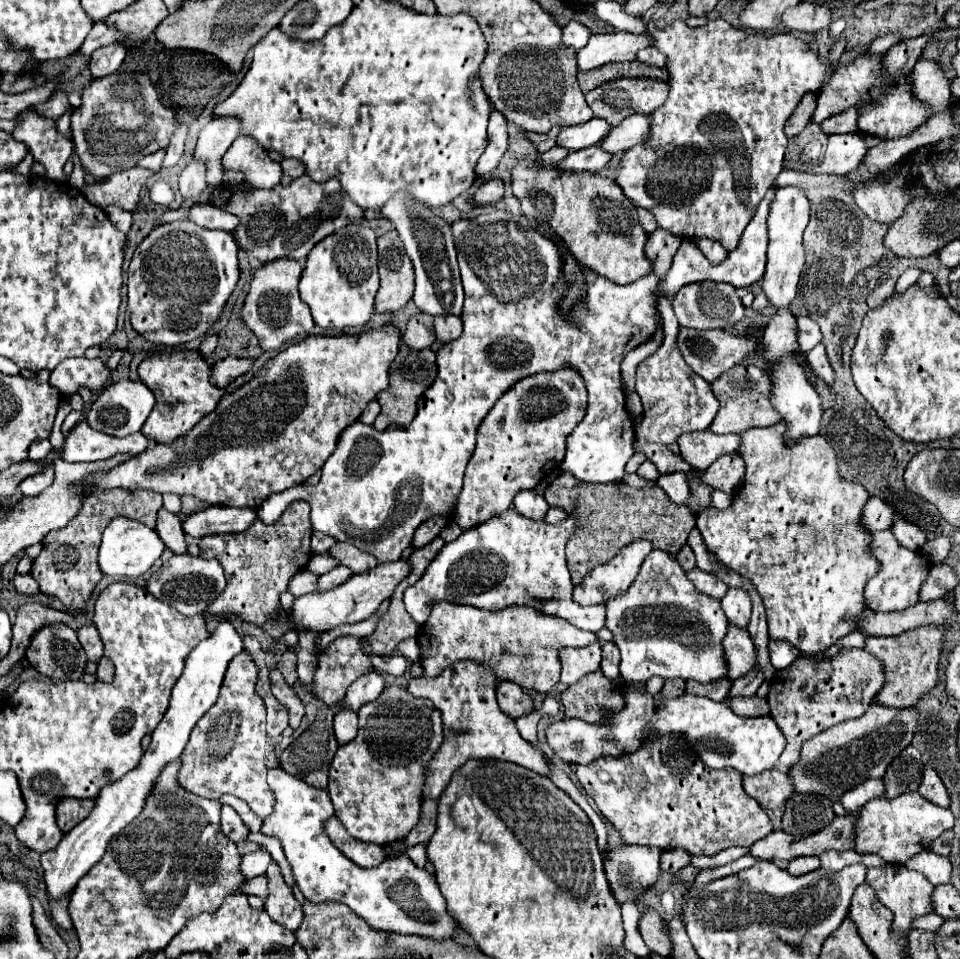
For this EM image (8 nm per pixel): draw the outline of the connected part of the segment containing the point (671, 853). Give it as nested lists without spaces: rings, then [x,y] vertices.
[[[678,848],[678,850],[664,850],[662,858],[660,858],[660,864],[662,864],[664,872],[676,874],[684,866],[688,866],[690,860],[692,860],[692,856],[688,856],[688,852],[684,852],[682,848]]]

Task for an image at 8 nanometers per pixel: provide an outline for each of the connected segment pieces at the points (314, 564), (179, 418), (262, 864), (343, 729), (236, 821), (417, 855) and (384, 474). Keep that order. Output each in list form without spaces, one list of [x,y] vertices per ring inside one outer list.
[[[316,554],[316,556],[312,556],[312,560],[308,564],[308,570],[320,576],[320,574],[326,574],[328,570],[332,570],[336,566],[338,566],[338,562],[332,556],[328,556],[328,554]]]
[[[170,350],[150,352],[138,366],[138,378],[152,390],[156,396],[156,406],[144,422],[142,434],[156,442],[172,442],[178,436],[184,436],[200,418],[210,414],[218,400],[224,396],[224,390],[216,388],[212,380],[212,364],[200,354],[200,350]]]
[[[262,848],[262,850],[256,850],[256,852],[246,854],[246,856],[242,858],[240,870],[242,870],[242,874],[244,874],[244,876],[254,878],[254,876],[258,876],[258,874],[264,874],[264,872],[266,872],[266,868],[268,868],[268,864],[270,864],[270,860],[272,860],[272,856]]]
[[[340,710],[334,716],[334,734],[338,744],[348,744],[350,740],[356,738],[358,732],[358,716],[352,710]]]
[[[222,806],[222,832],[236,844],[244,842],[250,834],[246,824],[240,820],[240,816],[230,806]]]
[[[418,844],[418,846],[412,846],[412,848],[408,848],[406,850],[406,854],[412,858],[412,862],[414,864],[418,864],[420,868],[426,864],[426,860],[428,860],[428,856],[426,856],[426,846],[424,844]]]
[[[776,188],[760,202],[756,216],[748,224],[742,234],[742,240],[734,252],[722,264],[712,264],[702,254],[702,250],[684,240],[672,260],[672,268],[668,270],[664,280],[658,280],[656,274],[648,274],[632,284],[618,286],[604,276],[598,276],[592,270],[582,268],[588,282],[588,298],[586,304],[578,304],[572,310],[574,320],[568,324],[558,318],[558,300],[562,298],[566,286],[562,282],[562,258],[558,246],[544,238],[536,228],[524,218],[512,212],[496,210],[490,214],[480,214],[470,220],[452,222],[452,236],[458,252],[458,264],[464,284],[464,310],[462,322],[464,332],[460,338],[444,344],[436,352],[438,376],[434,384],[420,396],[416,418],[408,428],[388,426],[384,432],[374,430],[374,426],[366,426],[362,422],[354,422],[348,426],[336,444],[334,454],[326,460],[322,468],[322,478],[314,486],[292,486],[284,492],[272,494],[258,510],[258,516],[264,522],[276,522],[286,506],[294,500],[306,500],[312,508],[312,528],[324,530],[324,534],[334,536],[340,542],[352,544],[368,554],[376,556],[380,562],[398,560],[402,548],[412,542],[416,528],[434,514],[452,514],[452,506],[462,490],[464,468],[476,446],[476,430],[480,422],[486,418],[490,408],[498,402],[498,398],[510,390],[518,380],[538,374],[538,372],[556,372],[562,368],[576,368],[582,376],[588,390],[588,406],[584,420],[574,428],[566,441],[566,456],[560,464],[562,470],[571,472],[578,480],[588,483],[620,482],[624,476],[624,464],[632,456],[632,418],[624,408],[624,392],[622,392],[622,376],[620,362],[622,354],[628,354],[632,348],[646,342],[656,328],[656,300],[658,296],[674,296],[684,284],[692,282],[724,282],[732,286],[750,286],[758,282],[765,273],[766,253],[768,246],[768,215]]]

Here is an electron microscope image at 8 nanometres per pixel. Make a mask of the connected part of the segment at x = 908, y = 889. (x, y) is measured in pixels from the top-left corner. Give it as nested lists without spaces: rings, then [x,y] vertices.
[[[888,864],[886,868],[868,868],[866,874],[866,882],[876,890],[878,900],[892,910],[894,914],[894,922],[892,922],[892,932],[894,934],[910,934],[912,928],[912,920],[916,920],[918,916],[926,916],[930,912],[934,912],[934,904],[932,904],[932,892],[934,886],[928,884],[928,880],[920,874],[920,872],[912,872],[908,868],[904,868],[902,864]]]

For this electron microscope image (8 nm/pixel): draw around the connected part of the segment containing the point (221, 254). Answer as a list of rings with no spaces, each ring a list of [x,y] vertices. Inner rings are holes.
[[[186,222],[156,226],[136,248],[128,270],[128,312],[132,328],[148,342],[178,346],[204,336],[238,282],[234,236]]]

